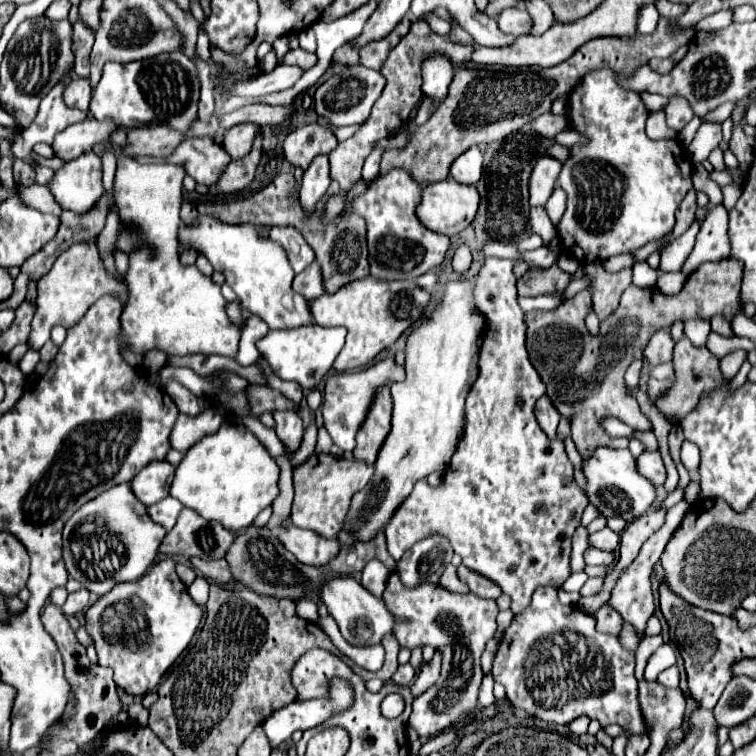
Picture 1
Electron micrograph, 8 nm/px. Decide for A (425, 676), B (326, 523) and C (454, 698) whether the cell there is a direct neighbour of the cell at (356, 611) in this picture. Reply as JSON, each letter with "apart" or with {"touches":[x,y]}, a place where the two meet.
{"A":"apart","B":"apart","C":{"touches":[389,614]}}

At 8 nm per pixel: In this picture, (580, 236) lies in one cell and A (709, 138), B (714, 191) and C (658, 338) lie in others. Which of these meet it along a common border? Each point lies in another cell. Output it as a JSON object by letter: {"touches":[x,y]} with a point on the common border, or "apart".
{"A":{"touches":[688,155]},"B":{"touches":[691,175]},"C":"apart"}

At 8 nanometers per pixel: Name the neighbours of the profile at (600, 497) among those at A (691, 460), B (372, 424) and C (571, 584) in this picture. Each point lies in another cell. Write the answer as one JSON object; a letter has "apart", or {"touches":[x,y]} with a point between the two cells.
{"A":"apart","B":"apart","C":"apart"}

